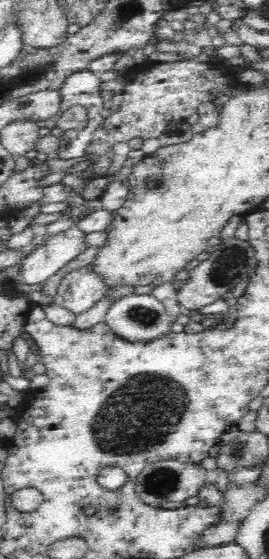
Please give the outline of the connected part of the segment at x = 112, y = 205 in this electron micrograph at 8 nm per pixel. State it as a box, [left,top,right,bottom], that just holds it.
[100,149,147,212]

